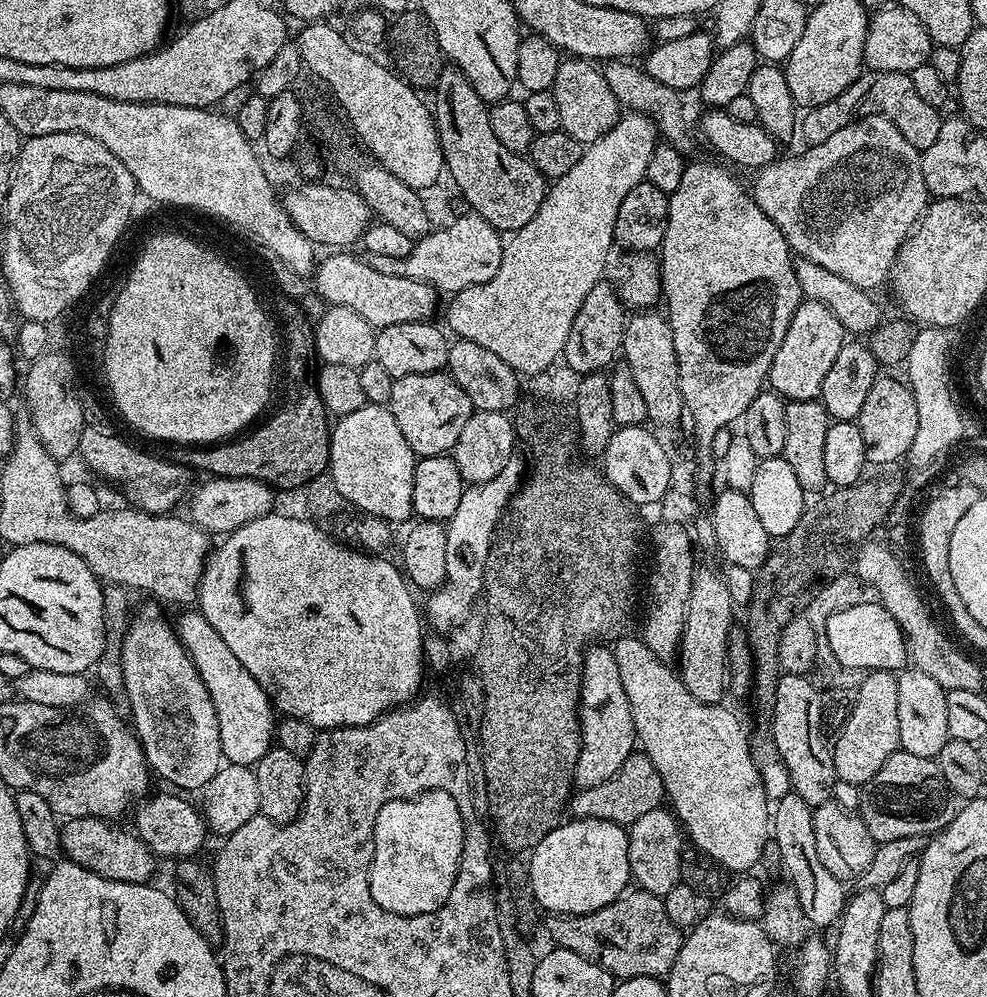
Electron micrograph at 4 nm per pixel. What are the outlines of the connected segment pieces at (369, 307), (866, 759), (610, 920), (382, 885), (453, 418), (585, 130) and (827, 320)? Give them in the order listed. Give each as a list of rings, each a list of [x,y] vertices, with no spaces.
[[[336,250],[319,261],[314,272],[314,290],[329,306],[350,306],[379,330],[398,322],[431,321],[436,312],[438,293],[426,282],[414,278],[398,278],[394,274],[382,274],[368,265],[367,259],[351,256],[351,251]]]
[[[872,670],[860,685],[855,685],[856,701],[846,726],[835,733],[836,744],[831,745],[832,761],[837,780],[859,784],[870,783],[874,774],[882,770],[886,758],[893,756],[900,748],[898,738],[898,682],[896,672]]]
[[[643,890],[625,891],[610,906],[602,906],[602,910],[594,910],[590,914],[581,916],[558,916],[548,914],[543,917],[543,922],[550,932],[553,945],[566,950],[574,950],[574,954],[602,966],[617,981],[630,978],[657,978],[667,977],[668,971],[674,966],[678,958],[678,950],[684,945],[685,933],[674,922],[670,922],[670,914],[666,914],[663,899]]]
[[[436,789],[384,803],[375,819],[374,850],[371,874],[368,876],[375,904],[399,916],[426,916],[440,909],[447,902],[457,880],[465,827],[458,804],[448,791]]]
[[[444,370],[395,377],[386,406],[394,414],[398,430],[410,442],[410,450],[420,458],[449,455],[474,411],[470,398],[466,398],[466,390]]]
[[[588,58],[561,59],[558,78],[554,78],[554,86],[550,90],[554,94],[554,102],[558,102],[561,129],[585,146],[608,133],[622,115],[620,104],[614,98],[614,90],[606,86],[603,71],[592,64],[595,63]]]
[[[801,299],[798,310],[794,310],[794,318],[790,318],[786,338],[782,338],[782,346],[778,346],[778,354],[774,354],[774,362],[768,371],[767,383],[771,391],[783,396],[785,401],[817,399],[822,382],[826,382],[826,374],[830,366],[834,366],[834,358],[838,358],[838,350],[842,350],[845,342],[842,322],[838,322],[822,302]]]

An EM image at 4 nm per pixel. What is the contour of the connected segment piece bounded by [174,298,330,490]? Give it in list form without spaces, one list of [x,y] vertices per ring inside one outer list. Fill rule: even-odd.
[[[280,298],[276,304],[276,312],[282,329],[282,356],[283,359],[284,356],[288,359],[288,376],[296,384],[304,384],[307,380],[308,384],[302,385],[293,394],[292,401],[281,412],[274,413],[261,428],[253,427],[247,434],[215,446],[177,447],[174,455],[176,463],[197,473],[208,472],[204,474],[212,478],[250,478],[267,484],[273,490],[297,488],[329,471],[330,413],[322,402],[315,383],[309,382],[313,371],[312,360],[317,359],[314,324],[301,310],[299,303],[291,298]]]

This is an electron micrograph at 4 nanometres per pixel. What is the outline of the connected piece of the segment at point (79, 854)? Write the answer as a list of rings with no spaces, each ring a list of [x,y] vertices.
[[[73,816],[65,819],[59,825],[60,850],[67,859],[74,861],[78,866],[90,870],[107,880],[114,882],[130,882],[131,884],[146,884],[153,878],[156,872],[158,857],[146,846],[146,842],[135,831],[127,832],[124,828],[119,828],[119,823],[112,820],[103,820],[101,816]]]

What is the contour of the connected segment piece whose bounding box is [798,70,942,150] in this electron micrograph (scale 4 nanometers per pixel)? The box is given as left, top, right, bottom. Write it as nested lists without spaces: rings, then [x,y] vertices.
[[[865,71],[849,88],[842,90],[838,98],[830,98],[830,102],[822,102],[822,106],[814,106],[803,113],[798,124],[799,135],[804,135],[804,144],[811,146],[818,142],[826,142],[842,126],[850,126],[850,122],[861,116],[885,116],[906,134],[906,142],[918,149],[926,149],[938,138],[941,109],[928,105],[914,90],[911,75],[906,72],[874,72]]]

